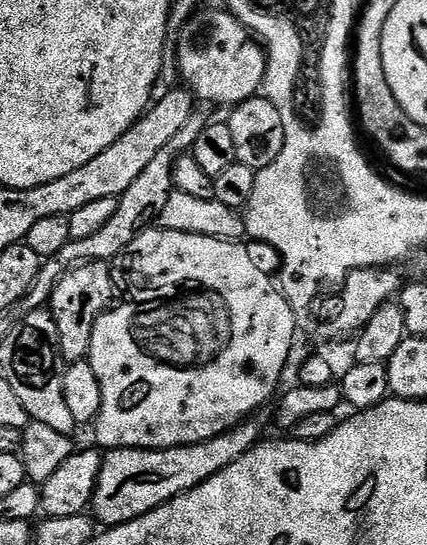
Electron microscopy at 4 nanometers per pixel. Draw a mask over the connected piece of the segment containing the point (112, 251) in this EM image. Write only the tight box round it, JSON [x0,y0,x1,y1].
[16,111,208,314]

